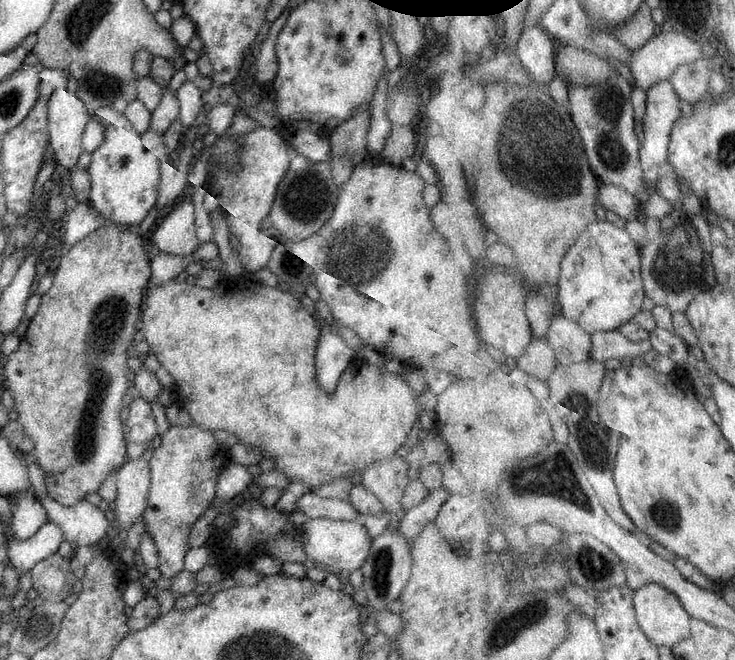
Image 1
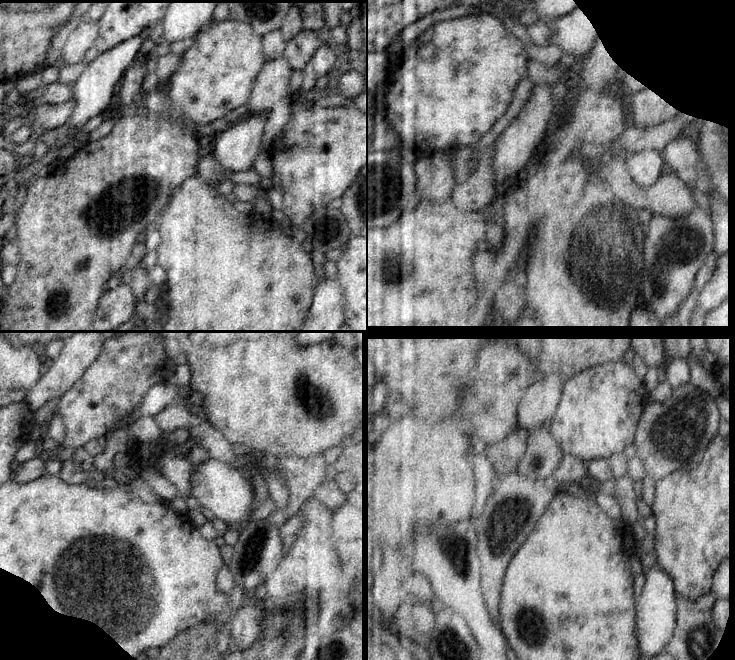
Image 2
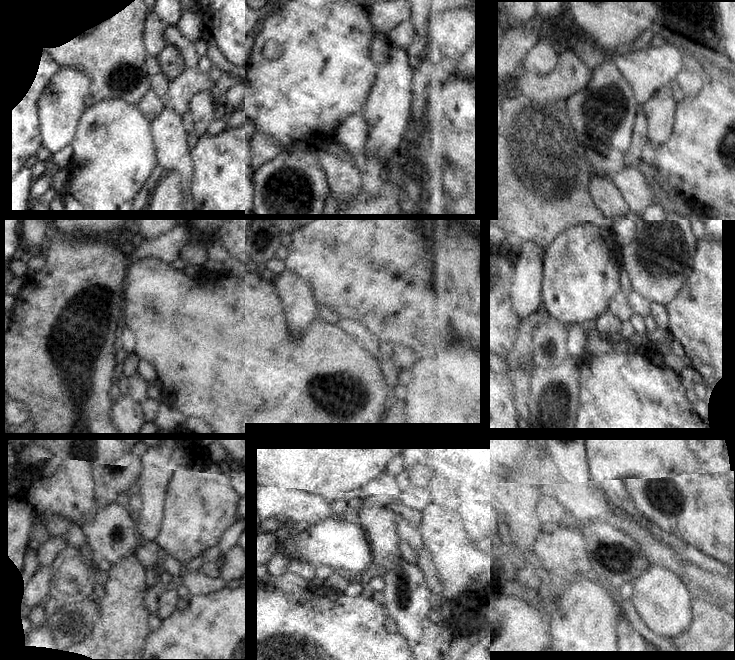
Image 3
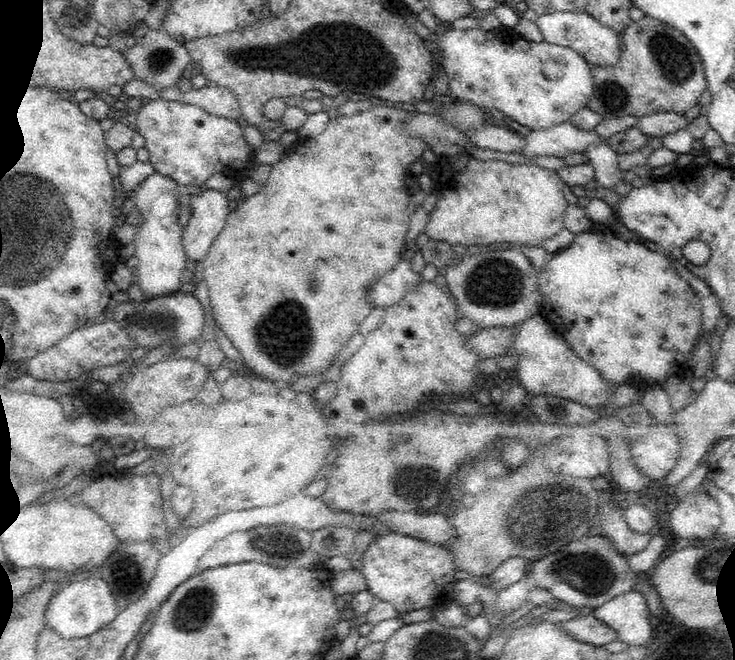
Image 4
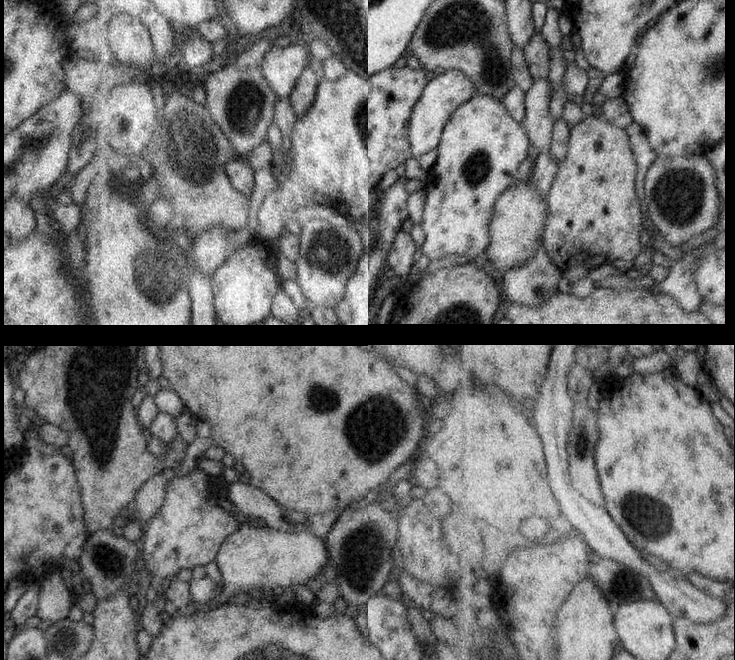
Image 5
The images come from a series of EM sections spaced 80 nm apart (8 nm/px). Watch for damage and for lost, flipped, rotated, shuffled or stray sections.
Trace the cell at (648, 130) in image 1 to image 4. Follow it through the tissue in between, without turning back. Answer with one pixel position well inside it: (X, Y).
(584, 630)

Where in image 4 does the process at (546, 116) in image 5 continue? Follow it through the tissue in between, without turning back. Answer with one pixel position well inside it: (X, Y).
(563, 139)

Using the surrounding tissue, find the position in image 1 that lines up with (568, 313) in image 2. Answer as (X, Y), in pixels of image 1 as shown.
(535, 216)

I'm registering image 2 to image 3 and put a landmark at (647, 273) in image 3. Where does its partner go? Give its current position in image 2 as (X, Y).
(655, 442)

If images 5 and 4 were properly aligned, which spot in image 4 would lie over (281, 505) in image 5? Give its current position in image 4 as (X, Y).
(209, 239)

